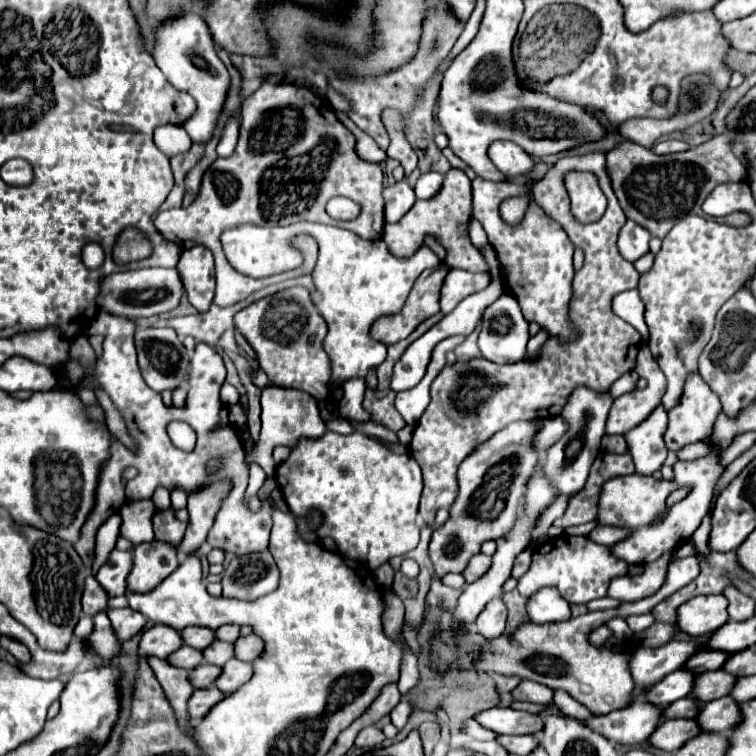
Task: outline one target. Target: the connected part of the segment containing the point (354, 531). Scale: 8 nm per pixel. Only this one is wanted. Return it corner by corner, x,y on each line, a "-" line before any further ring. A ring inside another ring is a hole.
327,432
317,440
301,440
285,462
277,468
275,480
283,492
289,510
299,518
309,518
311,512
321,514
321,524
315,530
317,538
333,538
347,558
361,558
371,570
389,562
393,556
407,554
419,542
419,528
415,524
421,498
421,470
411,454
393,454
379,446
369,436
339,436

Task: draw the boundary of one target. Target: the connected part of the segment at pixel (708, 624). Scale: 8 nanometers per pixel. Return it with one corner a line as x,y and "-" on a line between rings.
723,594
697,596
679,606
677,624
689,636
701,636
705,632
719,630
727,620
727,598

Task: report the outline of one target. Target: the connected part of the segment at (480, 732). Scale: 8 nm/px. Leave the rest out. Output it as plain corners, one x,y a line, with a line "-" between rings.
467,720
465,732
467,732
469,736
477,738
477,740
495,740
495,738
497,738
497,734
495,734
493,730
489,730
489,728
485,728
485,726
473,722
473,720

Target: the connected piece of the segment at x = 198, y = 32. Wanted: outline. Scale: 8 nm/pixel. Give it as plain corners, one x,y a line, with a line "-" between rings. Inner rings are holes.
199,14
175,16
155,28
155,46
151,50
155,64
165,74
165,78
177,88
191,94
197,102
196,112
183,125
193,142
207,142
215,128
219,110
227,96
229,72
225,64
215,54
215,42
209,32
207,22

